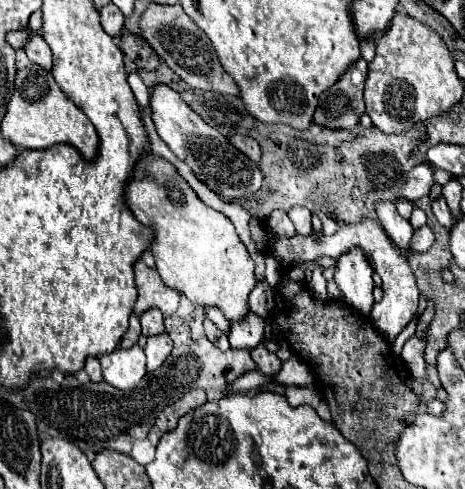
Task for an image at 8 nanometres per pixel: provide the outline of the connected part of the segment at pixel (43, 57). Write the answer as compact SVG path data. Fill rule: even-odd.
M32 34L32 38L30 38L30 42L26 44L24 52L28 54L28 58L30 58L32 64L38 64L38 66L42 66L42 68L46 68L46 70L52 70L50 48L48 48L48 44L42 40L40 34Z

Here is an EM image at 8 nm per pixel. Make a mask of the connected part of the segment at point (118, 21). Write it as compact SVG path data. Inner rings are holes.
M108 4L108 6L104 6L102 10L100 10L100 22L102 22L102 28L110 34L110 36L120 36L120 32L122 32L122 22L124 22L124 16L122 16L122 12L114 6L114 4Z

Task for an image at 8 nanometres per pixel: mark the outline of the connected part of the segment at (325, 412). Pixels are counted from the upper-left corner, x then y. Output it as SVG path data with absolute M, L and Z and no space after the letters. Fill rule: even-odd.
M296 386L296 388L286 388L286 398L290 402L290 406L300 406L300 404L308 404L312 406L324 420L330 420L330 410L328 404L320 398L320 394L316 392L314 386Z

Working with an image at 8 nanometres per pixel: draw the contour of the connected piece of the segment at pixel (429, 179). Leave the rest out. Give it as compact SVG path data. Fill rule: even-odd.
M418 164L418 166L414 166L414 168L408 172L406 184L404 184L404 188L396 194L396 200L416 202L418 198L428 196L432 184L434 184L434 172L432 172L428 166Z

